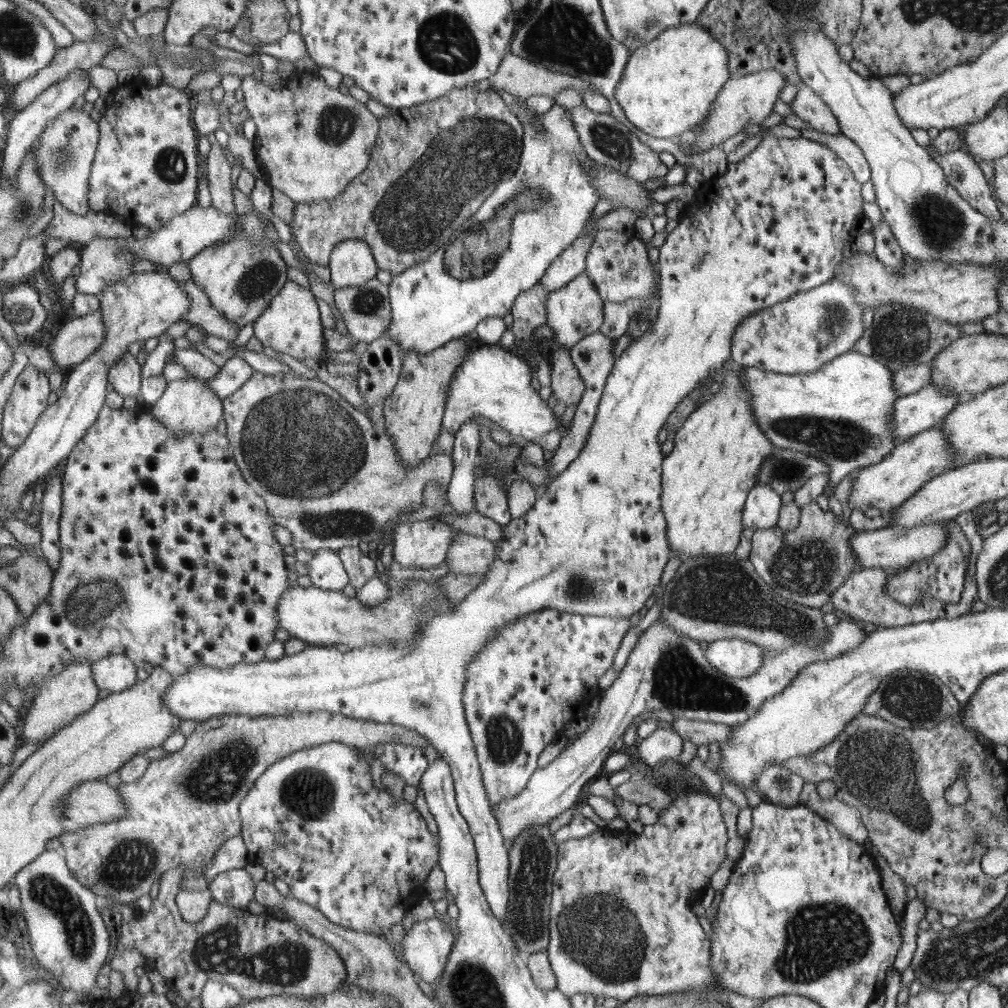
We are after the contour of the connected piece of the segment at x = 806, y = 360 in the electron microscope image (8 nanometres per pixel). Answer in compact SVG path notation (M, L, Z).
M832 278L821 286L796 294L789 301L783 301L769 309L762 309L740 322L733 335L733 352L730 353L730 358L744 367L756 367L778 374L810 373L820 369L830 359L852 351L854 343L866 330L862 326L862 314L863 308L855 302L853 287L848 287L839 278Z

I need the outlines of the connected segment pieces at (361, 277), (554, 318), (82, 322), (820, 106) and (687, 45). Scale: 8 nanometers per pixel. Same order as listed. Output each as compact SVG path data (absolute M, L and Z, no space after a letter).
M346 240L334 246L329 267L336 290L366 285L378 270L373 251L364 240Z
M585 273L576 276L565 286L549 293L545 303L546 323L552 330L552 340L556 346L570 348L582 341L582 338L589 337L590 334L598 332L605 321L604 302L597 294L593 283Z
M102 310L76 317L57 325L58 333L50 338L48 352L54 362L52 371L67 370L85 361L105 342Z
M801 82L797 89L798 92L796 92L794 100L790 102L790 108L792 108L794 116L804 120L810 126L810 129L815 131L827 135L842 134L836 116L832 114L832 110L822 102L822 99L814 90L804 82Z
M695 21L666 29L653 41L642 45L632 52L622 80L618 81L616 88L616 102L620 104L626 118L634 126L654 138L670 138L676 140L683 134L694 130L698 123L710 112L714 99L718 92L730 80L730 67L728 66L728 52L726 46L722 46L708 28L702 28Z

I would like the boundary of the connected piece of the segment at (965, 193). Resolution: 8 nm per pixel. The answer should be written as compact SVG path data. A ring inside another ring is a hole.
M931 145L927 146L926 150L942 167L946 180L955 187L972 208L984 214L986 218L990 218L991 222L1002 222L1002 214L992 199L987 178L966 148L946 154L934 152Z

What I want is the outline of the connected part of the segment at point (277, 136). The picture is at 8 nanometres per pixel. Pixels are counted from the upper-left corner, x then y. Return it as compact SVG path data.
M312 71L292 72L282 88L277 90L250 75L241 82L246 109L256 124L254 144L264 166L266 180L270 182L270 187L274 186L276 190L286 194L296 205L337 197L350 181L368 168L380 122L364 103L357 101L352 95L342 94L339 89L328 87Z

